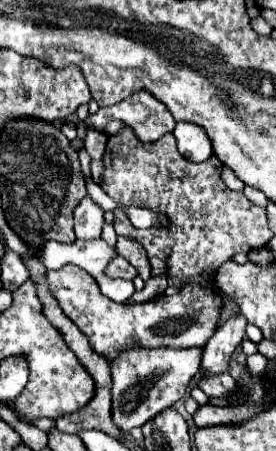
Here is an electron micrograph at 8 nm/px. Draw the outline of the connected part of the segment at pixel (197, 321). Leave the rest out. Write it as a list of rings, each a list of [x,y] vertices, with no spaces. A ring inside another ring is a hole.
[[[66,265],[58,271],[46,271],[44,277],[48,289],[60,303],[60,309],[66,311],[66,317],[72,319],[72,323],[88,337],[92,351],[106,361],[116,359],[116,355],[120,355],[120,351],[126,351],[128,347],[204,347],[216,331],[222,307],[218,295],[198,285],[186,285],[184,289],[180,289],[178,295],[164,295],[148,303],[130,305],[116,303],[104,297],[100,287],[96,287],[92,275],[76,265]]]

